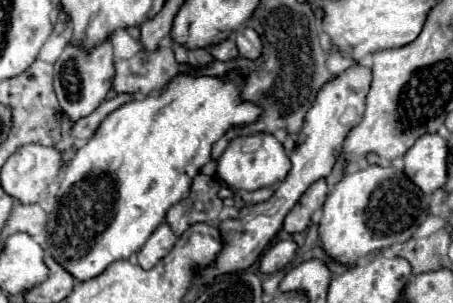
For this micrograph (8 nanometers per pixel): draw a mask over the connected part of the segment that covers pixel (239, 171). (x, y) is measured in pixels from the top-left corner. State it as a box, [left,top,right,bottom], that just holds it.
[218,134,290,190]

